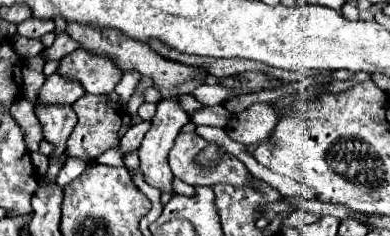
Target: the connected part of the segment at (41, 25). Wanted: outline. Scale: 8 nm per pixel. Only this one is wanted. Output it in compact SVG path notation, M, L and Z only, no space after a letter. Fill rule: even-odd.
M29 17L27 21L17 25L17 33L21 37L29 37L29 39L39 39L45 33L51 33L55 29L53 21L45 21L45 19L37 19L37 17Z

